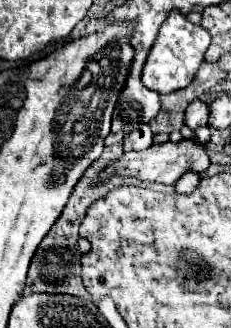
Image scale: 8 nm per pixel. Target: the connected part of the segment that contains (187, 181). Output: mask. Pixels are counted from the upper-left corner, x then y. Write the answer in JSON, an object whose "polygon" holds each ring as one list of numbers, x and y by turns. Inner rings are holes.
{"polygon":[[184,173,184,177,180,177,180,181,176,181,176,191,178,193,184,193,184,195,190,195,200,183,200,175,198,173]]}

